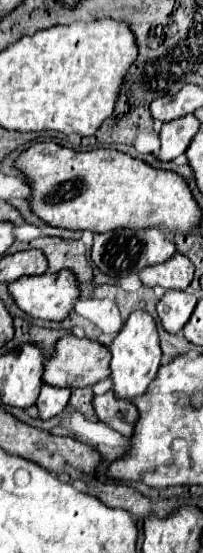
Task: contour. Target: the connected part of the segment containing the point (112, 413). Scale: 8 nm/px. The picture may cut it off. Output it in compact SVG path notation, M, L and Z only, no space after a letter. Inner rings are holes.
M110 390L102 396L94 396L94 410L96 410L96 416L100 418L100 422L118 430L126 438L132 436L132 430L134 430L134 424L138 418L138 410L130 400L118 400L118 398L114 398L114 394Z

